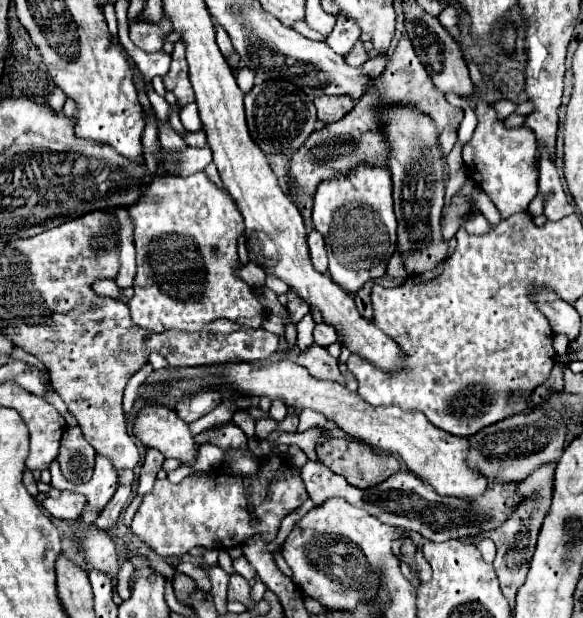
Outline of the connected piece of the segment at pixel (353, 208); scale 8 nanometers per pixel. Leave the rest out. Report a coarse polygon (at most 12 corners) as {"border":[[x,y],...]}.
{"border":[[362,163],[316,189],[330,275],[356,293],[396,247],[390,171]]}

